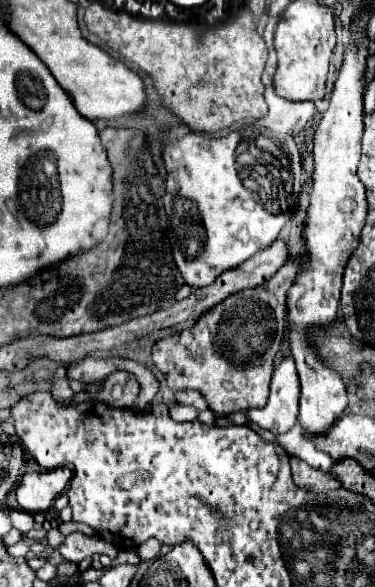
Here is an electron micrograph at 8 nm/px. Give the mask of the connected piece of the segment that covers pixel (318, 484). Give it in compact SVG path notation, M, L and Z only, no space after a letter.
M291 458L291 474L293 474L293 482L299 488L305 488L311 492L329 492L329 490L341 488L339 480L333 474L325 474L325 472L305 464L299 458Z

